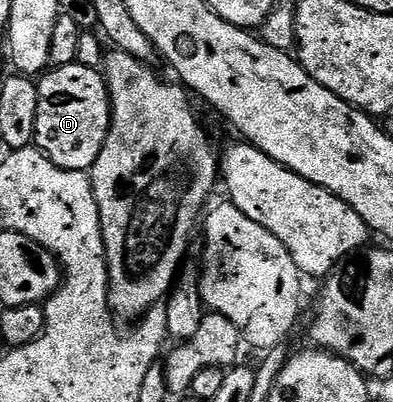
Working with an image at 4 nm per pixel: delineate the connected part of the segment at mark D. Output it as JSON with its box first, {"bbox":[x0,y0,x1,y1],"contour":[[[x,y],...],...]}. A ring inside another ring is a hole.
{"bbox":[35,63,113,173],"contour":[[[76,63],[59,65],[50,68],[37,81],[39,91],[39,107],[35,115],[35,145],[45,156],[61,169],[85,173],[92,170],[95,159],[99,159],[99,151],[103,151],[103,143],[109,134],[109,124],[113,118],[113,110],[109,107],[109,87],[98,70],[83,67]]]}

